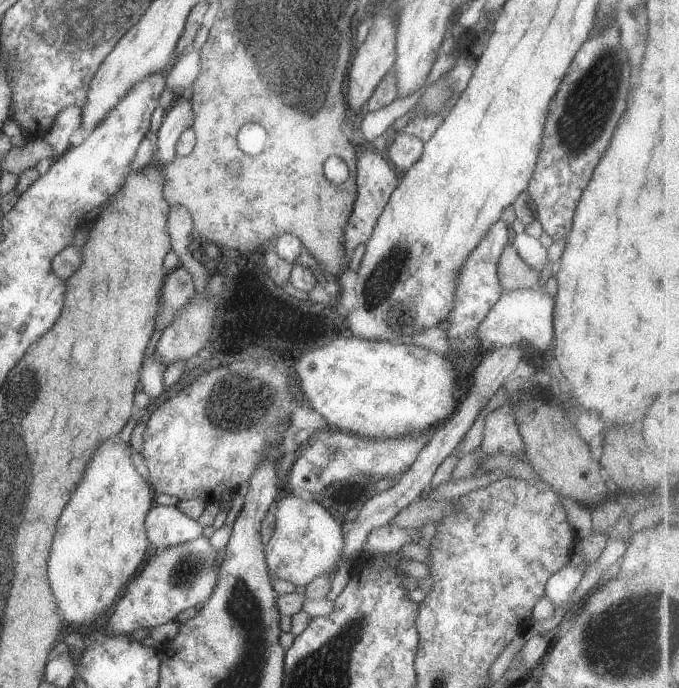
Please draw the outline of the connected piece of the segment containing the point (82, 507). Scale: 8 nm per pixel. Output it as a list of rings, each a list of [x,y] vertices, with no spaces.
[[[106,440],[93,455],[85,469],[78,489],[71,495],[70,504],[61,513],[47,563],[47,576],[63,621],[73,627],[86,629],[96,625],[124,594],[134,574],[144,564],[150,542],[145,534],[145,517],[152,509],[154,493],[146,478],[133,466],[133,449],[120,440]]]

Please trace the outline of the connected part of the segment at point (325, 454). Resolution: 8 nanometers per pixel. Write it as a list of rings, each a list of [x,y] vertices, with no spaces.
[[[437,424],[433,426],[434,429],[427,429],[423,433],[411,433],[394,440],[374,439],[335,429],[332,429],[330,434],[326,429],[324,440],[313,437],[300,450],[300,457],[288,472],[286,484],[297,494],[306,491],[318,497],[318,492],[322,492],[322,488],[332,484],[343,484],[357,474],[368,474],[372,478],[380,476],[382,479],[398,479],[412,467],[420,452],[430,443],[432,432],[437,428]]]

